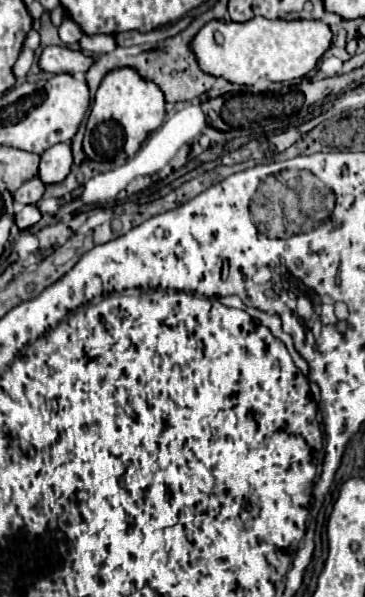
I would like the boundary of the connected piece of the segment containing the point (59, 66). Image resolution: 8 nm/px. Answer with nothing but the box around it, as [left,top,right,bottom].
[39,46,93,74]

